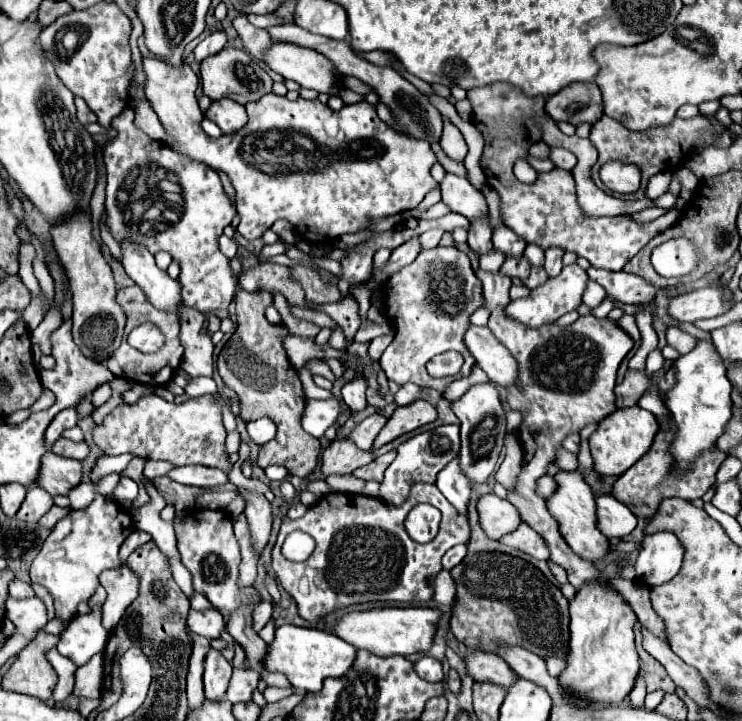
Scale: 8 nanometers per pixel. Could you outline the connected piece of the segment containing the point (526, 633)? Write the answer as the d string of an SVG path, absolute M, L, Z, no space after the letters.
M471 552L467 554L467 558L463 558L461 564L457 564L451 570L451 576L457 584L457 598L451 616L451 632L465 646L489 652L495 642L505 642L525 646L527 650L533 650L541 658L553 654L565 658L569 648L569 614L567 614L569 602L561 594L561 590L555 584L551 584L533 564L503 552Z

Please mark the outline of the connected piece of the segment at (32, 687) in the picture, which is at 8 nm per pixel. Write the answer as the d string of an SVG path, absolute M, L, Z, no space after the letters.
M39 632L19 654L11 668L5 672L1 688L7 692L35 696L39 700L49 700L53 686L57 682L55 670L45 658L45 650L57 646L59 636Z

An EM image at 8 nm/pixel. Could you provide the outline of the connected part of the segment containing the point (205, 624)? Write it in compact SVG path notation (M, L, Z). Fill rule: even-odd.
M207 608L207 610L201 610L201 612L189 610L187 626L189 626L191 632L213 640L213 638L221 636L221 630L225 628L225 622L223 622L221 614L217 614L217 610Z

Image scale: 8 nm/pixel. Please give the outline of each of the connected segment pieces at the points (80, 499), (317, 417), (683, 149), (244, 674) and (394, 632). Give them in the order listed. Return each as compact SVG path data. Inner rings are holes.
M81 482L79 486L75 486L71 492L69 492L69 508L71 510L83 510L83 508L87 508L91 502L93 502L93 498L95 496L103 496L101 494L101 488L97 486L97 484L93 484L93 482Z
M337 398L331 400L307 400L305 412L303 412L303 430L315 438L321 438L325 430L337 420L339 416L339 402Z
M699 114L697 118L693 120L681 120L681 118L675 118L675 122L671 122L669 126L665 126L665 130L657 128L657 130L645 130L645 132L631 132L627 130L619 120L615 118L609 118L609 116L603 116L593 128L591 128L591 134L589 134L589 140L591 144L597 148L599 152L599 158L597 162L593 164L591 168L591 180L595 184L599 184L599 188L605 192L605 194L611 194L615 198L619 198L621 194L617 192L611 192L609 188L603 186L603 182L597 178L597 170L609 162L609 160L623 160L623 162L633 162L641 168L641 188L637 192L633 192L635 198L643 198L643 192L645 192L645 186L647 186L647 180L659 172L675 172L679 166L683 166L689 156L691 156L691 150L695 148L695 142L697 140L705 140L707 146L715 146L717 144L717 138L719 134L715 132L713 128L713 120L709 120L707 116Z
M245 668L245 670L235 670L229 682L229 690L227 690L227 700L231 704L237 702L249 702L253 698L253 690L257 688L259 682L259 674L253 674L253 670Z
M371 608L371 610L353 610L337 618L333 632L353 644L359 650L367 650L375 656L409 656L415 652L427 652L433 642L433 634L439 620L439 610L433 608Z

